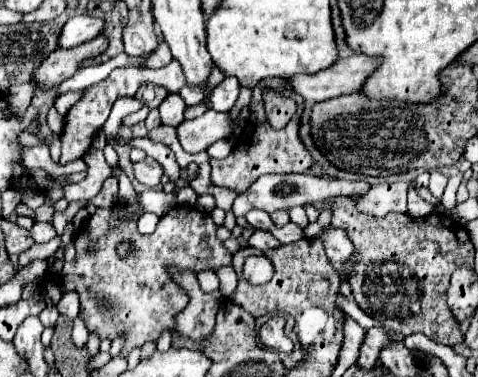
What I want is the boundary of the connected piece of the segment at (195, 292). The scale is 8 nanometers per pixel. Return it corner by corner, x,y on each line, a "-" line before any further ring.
182,271
176,275
176,279
188,291
190,301
184,307
184,311
176,315
174,331
198,343
206,341
214,331
214,319
216,319
216,313
222,301
222,293
200,291
196,275
192,271

